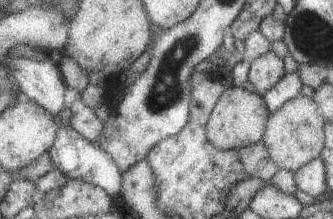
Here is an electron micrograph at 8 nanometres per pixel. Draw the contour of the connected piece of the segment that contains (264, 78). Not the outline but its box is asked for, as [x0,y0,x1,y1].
[250,50,288,96]

